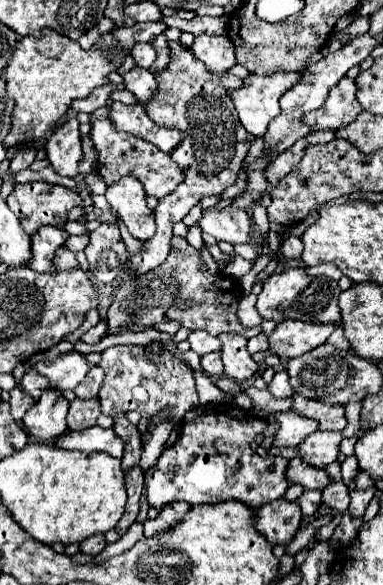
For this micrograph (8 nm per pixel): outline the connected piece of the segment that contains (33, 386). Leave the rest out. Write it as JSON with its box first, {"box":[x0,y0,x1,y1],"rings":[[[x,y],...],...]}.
{"box":[20,369,50,401],"rings":[[[28,369],[28,371],[26,371],[26,375],[22,377],[20,387],[22,387],[22,389],[26,389],[26,391],[34,397],[34,401],[38,401],[38,399],[40,399],[40,395],[42,395],[42,391],[50,387],[50,381],[46,381],[46,377],[42,377],[42,375],[34,373],[34,369]]]}

